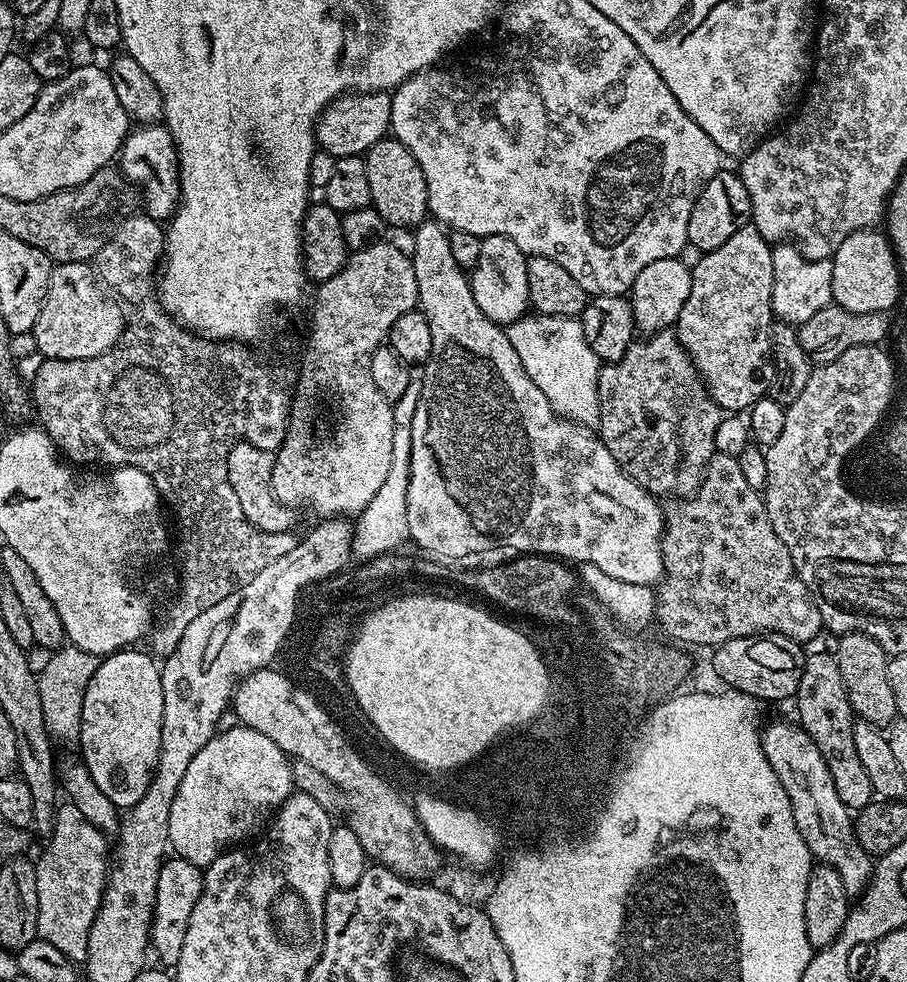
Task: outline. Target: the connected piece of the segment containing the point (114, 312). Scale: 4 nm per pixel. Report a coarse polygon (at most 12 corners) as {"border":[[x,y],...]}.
{"border":[[87,263],[56,264],[37,353],[85,360],[115,348],[126,312]]}

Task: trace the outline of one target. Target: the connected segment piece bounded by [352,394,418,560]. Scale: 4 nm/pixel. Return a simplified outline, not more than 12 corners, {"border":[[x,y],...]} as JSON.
{"border":[[418,395],[394,401],[386,482],[354,524],[352,556],[372,560],[408,536],[406,490]]}

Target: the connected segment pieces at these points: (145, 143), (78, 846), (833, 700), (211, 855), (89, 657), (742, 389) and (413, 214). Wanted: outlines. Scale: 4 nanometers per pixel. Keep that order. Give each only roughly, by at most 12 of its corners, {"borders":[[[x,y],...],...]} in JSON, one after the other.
{"borders":[[[163,123],[129,131],[118,171],[167,221],[180,202],[176,146]],[[61,803],[37,859],[37,937],[85,961],[105,833]],[[831,651],[805,655],[795,704],[850,810],[873,803]],[[233,726],[174,794],[171,851],[203,870],[293,791],[289,757]],[[66,644],[39,671],[47,730],[79,741],[101,657]],[[750,222],[692,269],[675,334],[716,405],[772,391],[772,249]],[[395,138],[364,156],[372,207],[385,225],[429,219],[426,174]]]}

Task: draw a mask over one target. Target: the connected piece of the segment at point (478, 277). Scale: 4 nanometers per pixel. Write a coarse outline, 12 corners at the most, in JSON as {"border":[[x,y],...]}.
{"border":[[485,236],[470,270],[478,310],[507,326],[529,311],[528,257]]}

